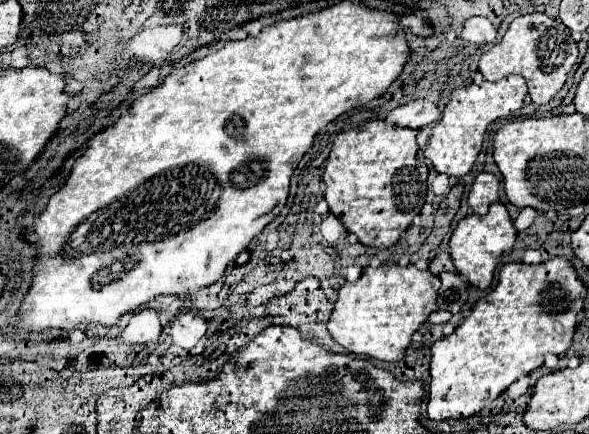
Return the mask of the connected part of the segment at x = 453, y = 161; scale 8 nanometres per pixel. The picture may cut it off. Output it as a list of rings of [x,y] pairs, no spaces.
[[[505,76],[497,82],[483,84],[467,84],[463,88],[453,88],[449,102],[443,110],[441,120],[433,126],[433,134],[425,148],[425,158],[431,160],[437,172],[447,176],[463,176],[471,170],[477,160],[477,154],[483,146],[483,134],[487,126],[497,118],[509,118],[515,110],[523,106],[523,98],[527,94],[527,84],[521,76]]]

